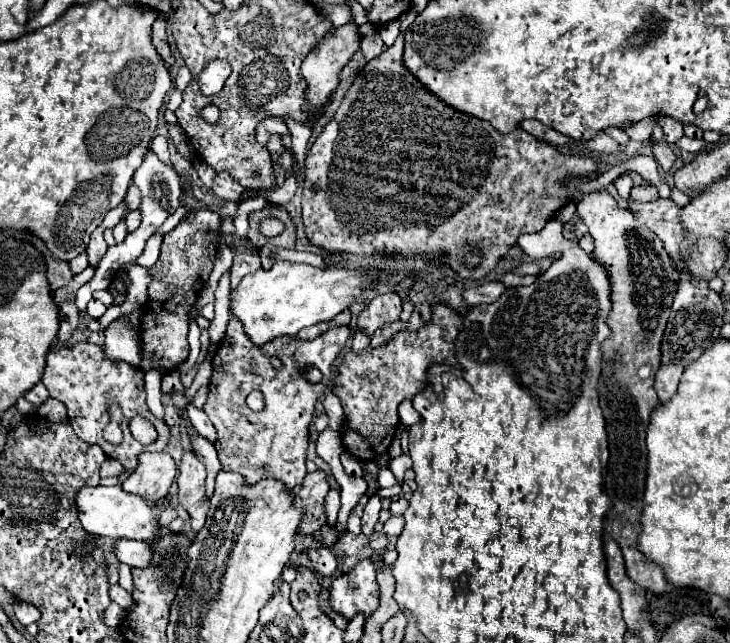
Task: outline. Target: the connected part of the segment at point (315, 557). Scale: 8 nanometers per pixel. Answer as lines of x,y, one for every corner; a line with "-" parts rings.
325,547
309,549
309,559
311,559
313,571
319,577
331,577
337,571
337,559
335,559
335,555
329,549
325,549

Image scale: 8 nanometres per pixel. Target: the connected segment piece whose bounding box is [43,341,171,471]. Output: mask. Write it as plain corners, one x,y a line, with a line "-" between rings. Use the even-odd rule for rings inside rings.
75,343
71,347
59,347
59,349
51,349
47,353
47,365
45,365
45,373
43,373
43,385
49,391
49,397
59,399
65,407
67,407
67,417
71,427
75,429
75,433
87,441
87,443
95,443
99,445
107,457
117,459
127,471
133,471
137,467
137,457
143,451
163,451
171,431
169,425
163,419
157,419
147,403
145,403
145,389
143,389
143,371
139,367
133,367
125,361
117,361
117,359
109,359
103,353
103,347
93,345
93,343
-
117,403
123,411
123,419
121,419
121,431
123,431
123,443
119,447
109,445
103,439
103,429
109,423
109,405
-
135,415
143,415
147,421
153,423
153,427
157,429
157,441
151,445
141,445
133,439
133,435
129,433
129,421

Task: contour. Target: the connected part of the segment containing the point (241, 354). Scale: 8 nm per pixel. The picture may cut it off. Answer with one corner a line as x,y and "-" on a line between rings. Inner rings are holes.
231,317
227,335
221,347
213,355
213,375
209,383
209,395
203,405
217,431
215,449
223,471
243,475
247,485
255,485
261,479
277,479
285,489
293,491
301,487
305,477
305,453
309,445
309,423
313,419
313,407
317,397
323,395
331,383
331,365
345,347
351,331
349,327
335,327
321,333
313,341
277,339
265,347
253,347
241,331
241,323
-
271,357
279,357
283,367
273,369
-
317,367
323,373
319,383
305,379
305,369
-
251,391
265,395
265,409
255,413
247,407
245,397

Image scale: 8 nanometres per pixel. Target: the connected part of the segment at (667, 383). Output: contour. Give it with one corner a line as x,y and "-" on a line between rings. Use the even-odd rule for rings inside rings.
675,363
659,367
659,371
655,375
655,391
659,395
659,401
667,401
669,397
675,395
681,373
683,373
683,367
675,365

